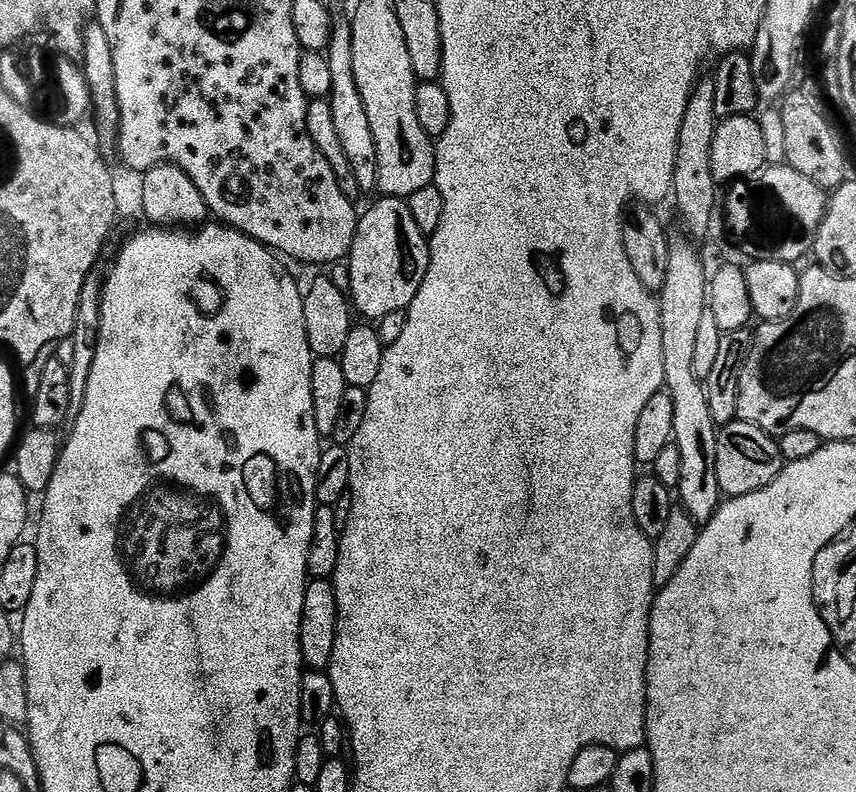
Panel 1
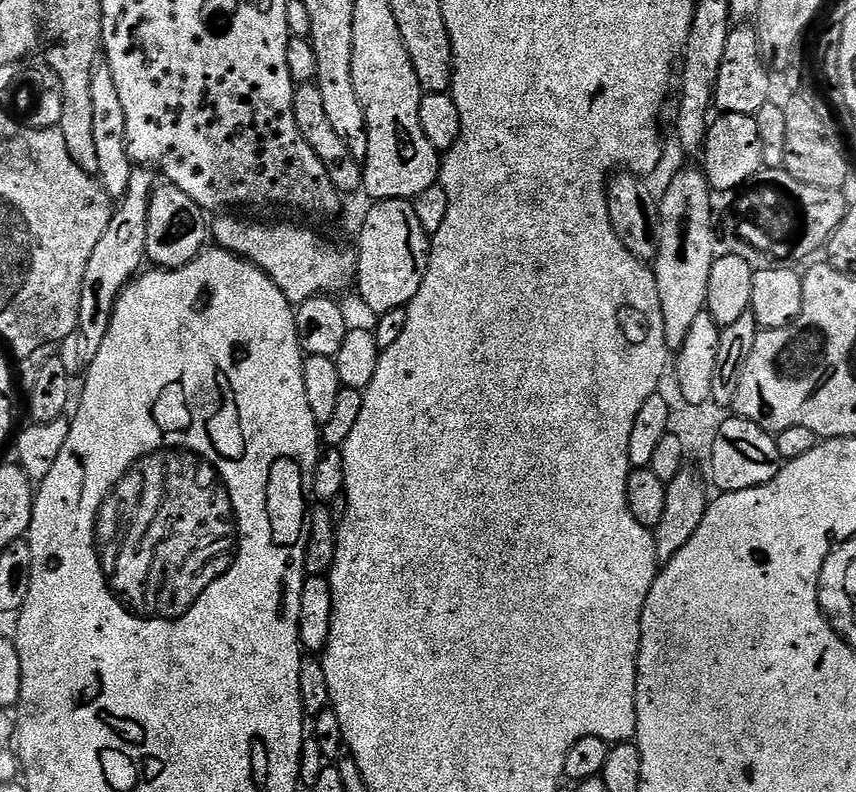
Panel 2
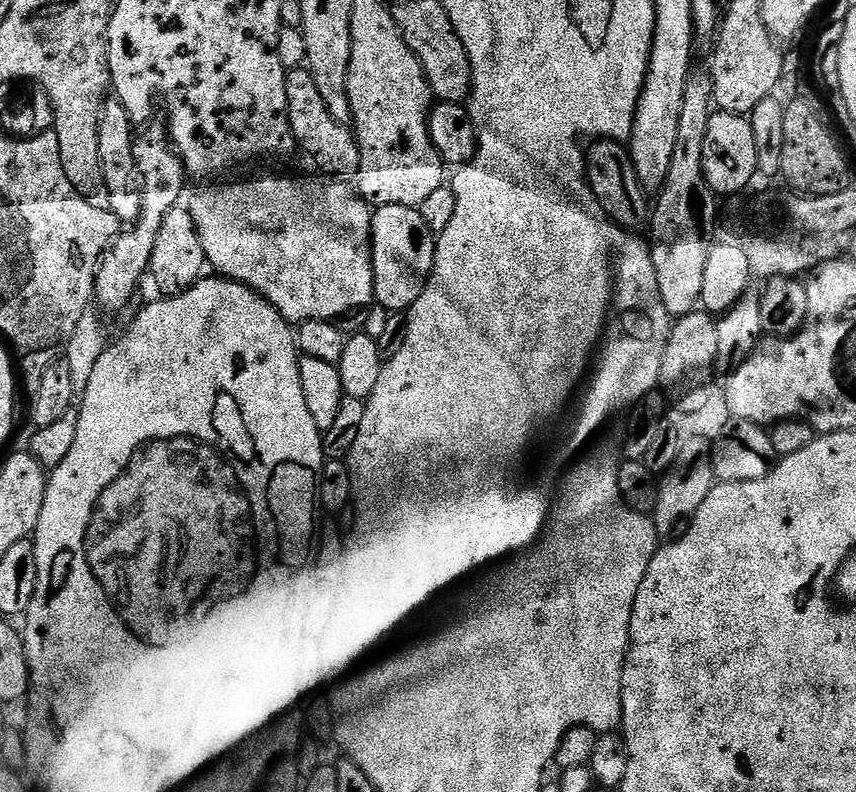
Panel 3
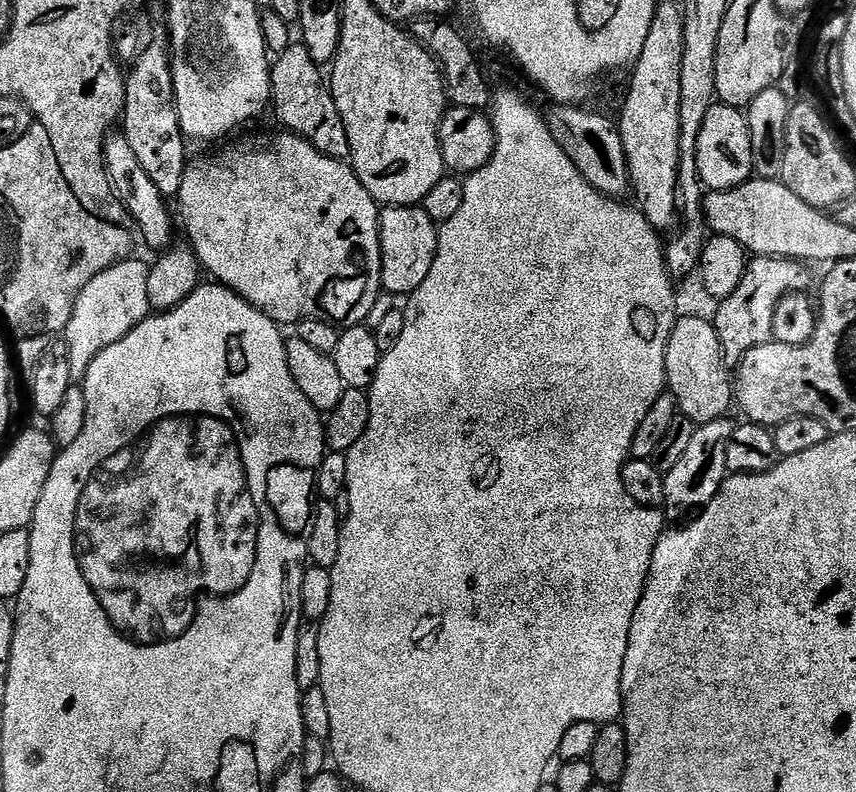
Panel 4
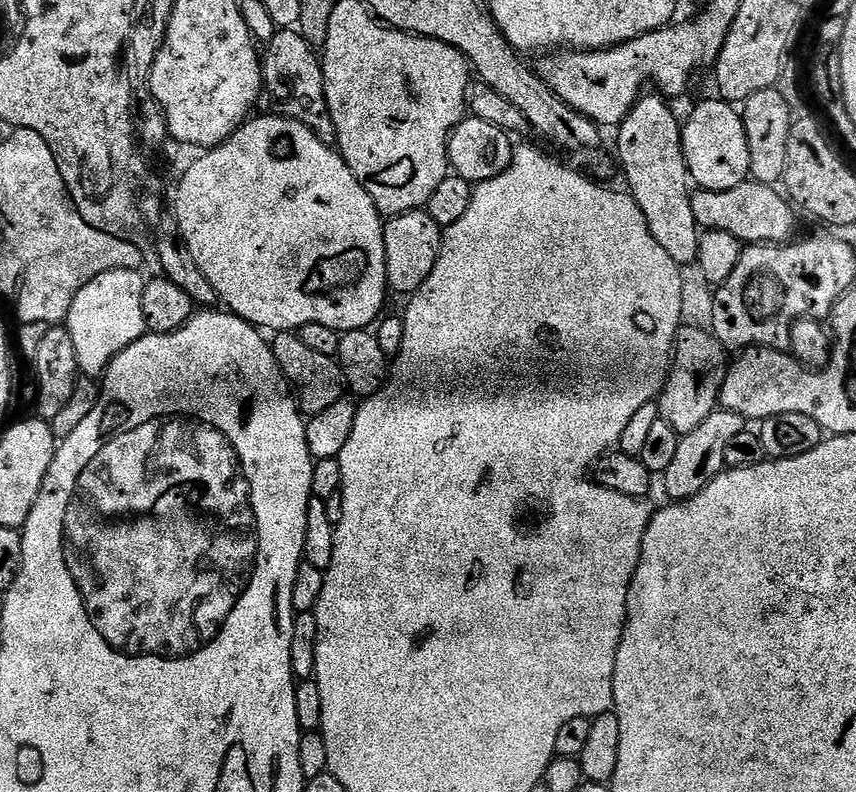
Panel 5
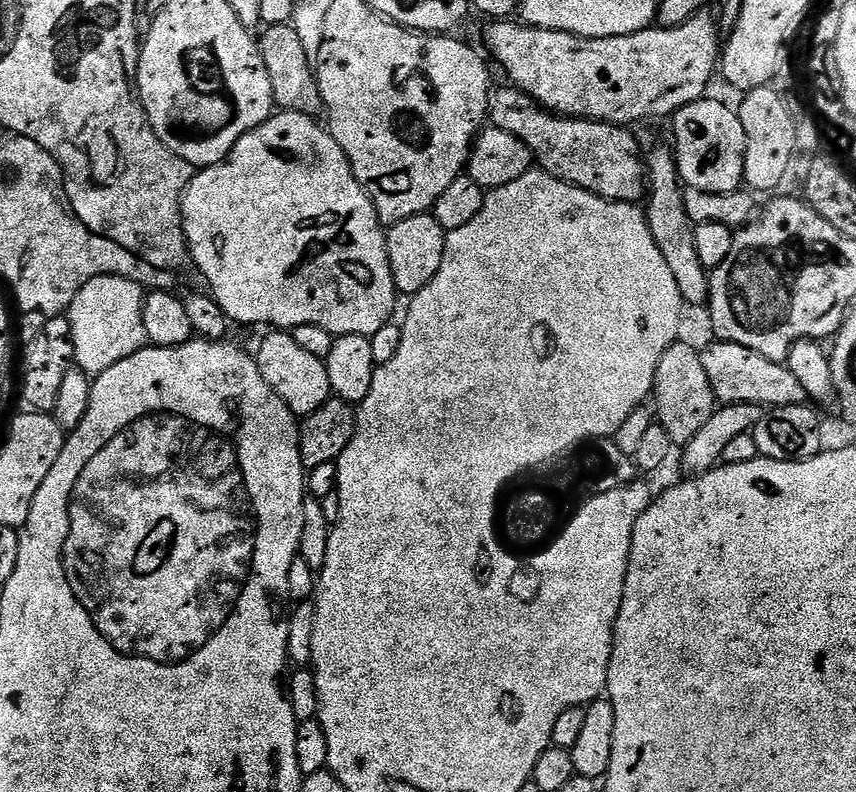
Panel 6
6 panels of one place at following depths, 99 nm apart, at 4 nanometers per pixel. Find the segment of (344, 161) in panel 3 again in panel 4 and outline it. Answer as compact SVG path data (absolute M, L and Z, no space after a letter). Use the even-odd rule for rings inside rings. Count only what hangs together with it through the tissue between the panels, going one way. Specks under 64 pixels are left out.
M293 42L287 50L275 57L272 66L272 102L276 116L287 131L296 133L310 146L335 160L347 161L351 157L350 138L346 138L346 126L342 126L342 114L334 106L331 87L326 83L321 65L310 58L310 50L303 43Z

